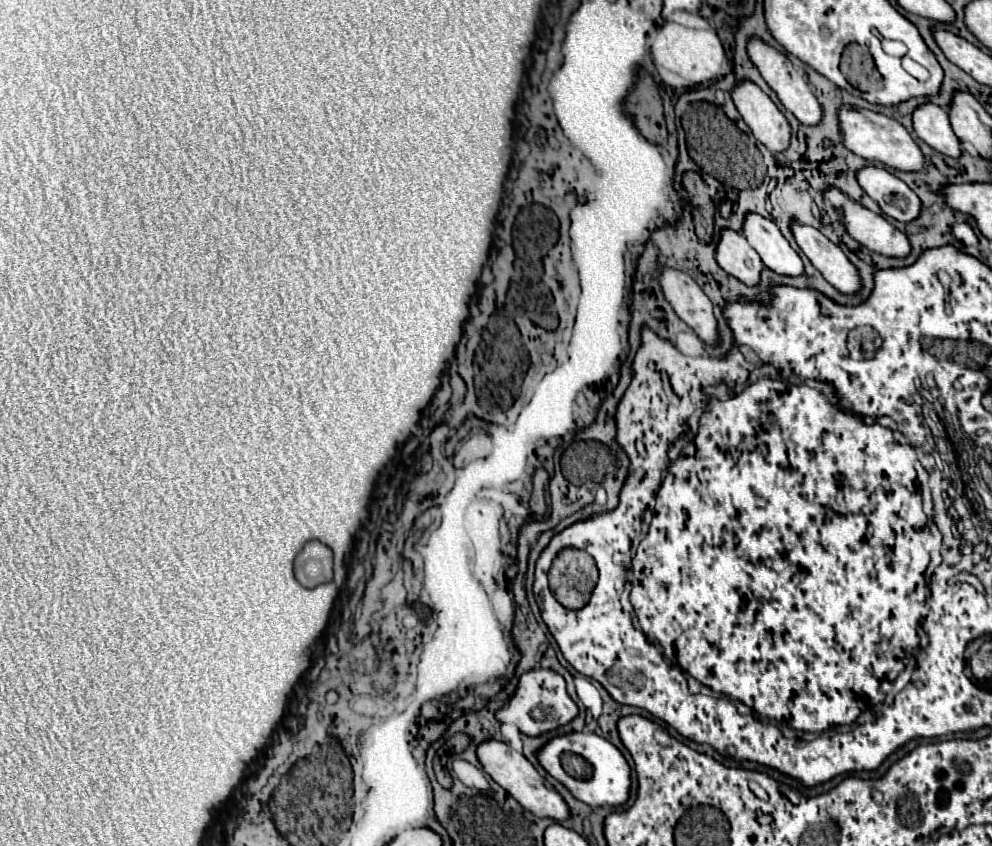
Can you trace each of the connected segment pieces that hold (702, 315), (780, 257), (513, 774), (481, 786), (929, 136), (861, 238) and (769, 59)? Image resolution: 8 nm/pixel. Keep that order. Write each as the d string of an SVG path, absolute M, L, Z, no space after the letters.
M661 268L659 284L663 288L665 298L677 312L677 316L693 328L693 332L709 346L719 344L717 318L713 314L713 304L705 296L705 292L697 286L697 282L673 268Z
M749 214L743 226L743 236L759 252L763 264L781 276L803 276L803 260L789 246L781 230L759 214Z
M489 740L483 742L477 748L477 756L479 762L483 764L485 772L501 786L505 788L521 806L525 806L525 810L541 816L541 818L553 818L553 820L567 820L569 818L569 806L565 804L565 800L561 798L561 794L553 788L551 782L547 782L537 770L535 766L517 750L513 750L509 744L505 742L497 742L497 740Z
M455 758L455 760L453 760L453 770L455 770L457 778L459 778L465 786L475 788L475 790L479 790L479 792L489 792L489 790L491 790L491 786L489 786L485 774L483 774L481 770L477 770L473 764Z
M921 104L913 112L913 126L921 140L925 140L933 150L949 156L961 158L961 140L955 136L949 114L935 104Z
M833 188L825 194L825 198L833 202L833 206L841 206L845 210L847 232L867 250L893 258L907 258L911 254L911 242L907 234L897 230L883 216L849 202L849 198Z
M753 38L753 42L749 42L749 58L753 58L753 64L759 68L761 76L765 78L765 82L769 86L773 86L775 94L779 96L779 100L785 102L785 110L795 114L795 118L805 126L819 126L821 124L821 120L823 120L821 104L817 102L815 94L809 90L803 74L797 72L793 68L793 64L781 52L777 52L771 46L765 46L765 42L757 42L757 38Z

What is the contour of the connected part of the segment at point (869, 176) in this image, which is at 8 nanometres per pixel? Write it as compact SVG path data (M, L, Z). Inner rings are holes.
M867 166L857 172L861 188L881 206L881 210L903 224L913 222L921 214L919 196L897 176L883 168Z

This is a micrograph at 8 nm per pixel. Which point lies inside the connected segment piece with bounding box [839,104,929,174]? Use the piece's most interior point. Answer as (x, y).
(872, 136)

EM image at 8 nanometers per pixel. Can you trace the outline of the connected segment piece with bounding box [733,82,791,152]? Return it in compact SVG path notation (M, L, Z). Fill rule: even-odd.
M739 82L733 90L733 102L753 136L763 146L771 152L783 152L789 148L791 126L763 90L757 90L753 82Z

